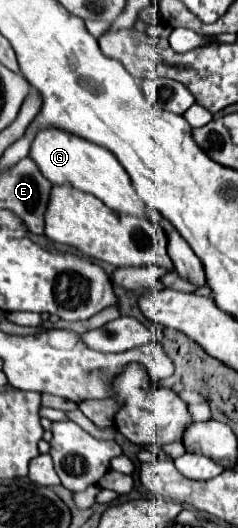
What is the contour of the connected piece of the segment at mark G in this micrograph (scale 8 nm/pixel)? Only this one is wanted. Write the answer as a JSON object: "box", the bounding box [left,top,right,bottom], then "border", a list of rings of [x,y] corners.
{"box":[29,128,145,218],"border":[[[43,128],[31,140],[29,158],[37,164],[39,172],[51,184],[67,182],[73,188],[97,196],[105,206],[113,208],[115,212],[145,218],[143,200],[135,196],[135,190],[131,188],[131,180],[127,180],[127,172],[123,172],[123,166],[119,164],[119,160],[115,160],[115,156],[111,156],[111,152],[107,152],[107,148],[99,148],[97,144],[91,144],[89,140],[83,140],[61,128]]]}

